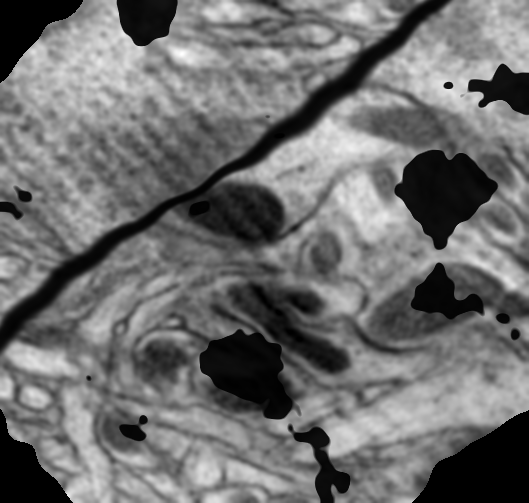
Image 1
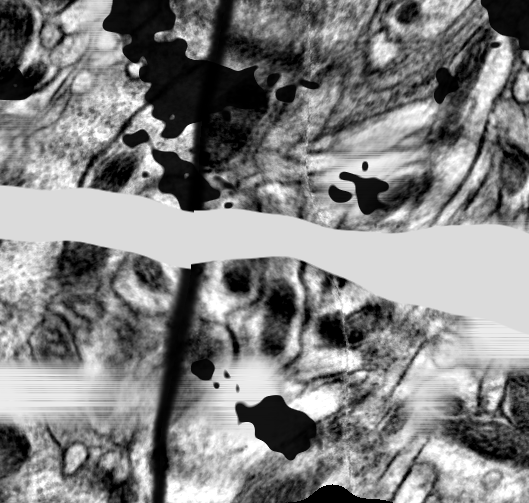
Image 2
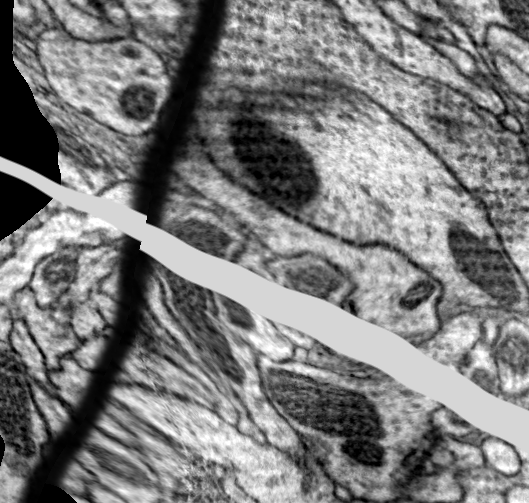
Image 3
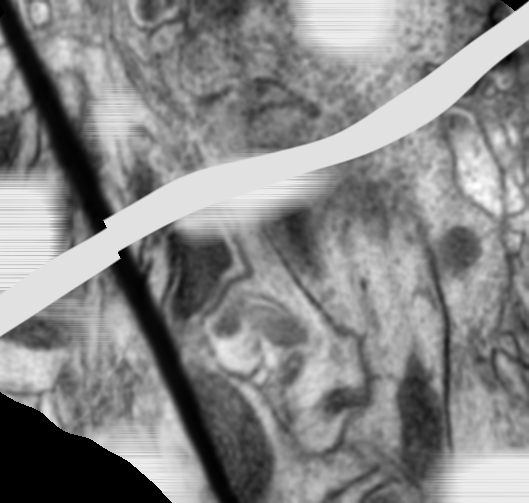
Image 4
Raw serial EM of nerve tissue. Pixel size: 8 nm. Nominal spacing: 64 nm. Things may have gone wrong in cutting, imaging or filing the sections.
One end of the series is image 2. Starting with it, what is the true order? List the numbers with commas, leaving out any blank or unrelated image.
2, 1, 3, 4

